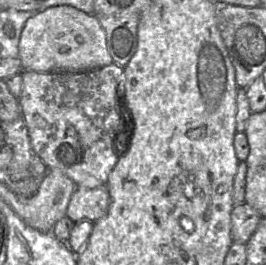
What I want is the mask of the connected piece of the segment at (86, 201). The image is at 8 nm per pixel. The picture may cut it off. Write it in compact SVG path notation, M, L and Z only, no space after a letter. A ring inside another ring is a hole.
M106 186L92 189L76 187L69 201L66 215L75 223L82 220L94 223L107 214L109 205L110 196Z

